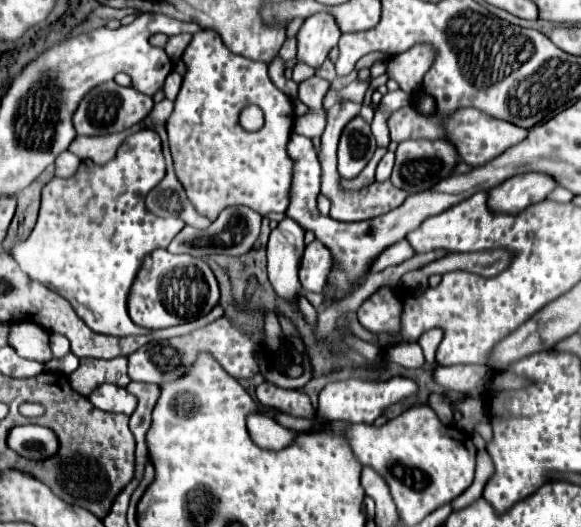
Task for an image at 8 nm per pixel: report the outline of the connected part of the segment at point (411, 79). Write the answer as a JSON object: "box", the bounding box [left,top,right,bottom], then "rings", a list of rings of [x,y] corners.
{"box":[387,43,437,93],"rings":[[[417,43],[413,49],[407,49],[405,53],[399,53],[389,59],[387,73],[391,79],[395,79],[405,93],[415,93],[425,77],[425,73],[431,69],[433,61],[437,57],[437,51],[429,43]]]}

